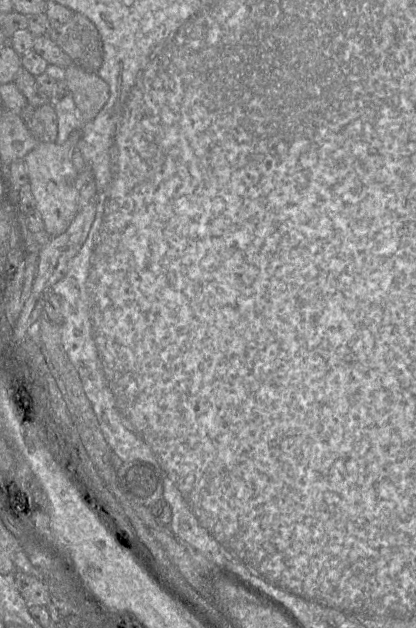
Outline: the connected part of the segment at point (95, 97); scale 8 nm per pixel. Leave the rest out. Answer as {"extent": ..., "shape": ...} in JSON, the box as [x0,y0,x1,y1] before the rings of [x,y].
{"extent":[65,63,109,123],"shape":[[[74,63],[65,69],[65,80],[83,123],[90,122],[98,115],[109,98],[107,83],[97,73],[86,71]]]}

